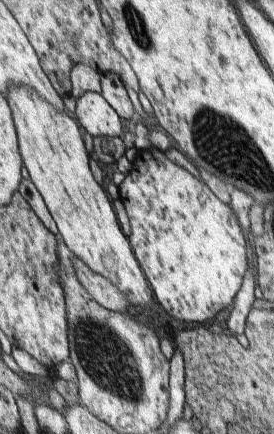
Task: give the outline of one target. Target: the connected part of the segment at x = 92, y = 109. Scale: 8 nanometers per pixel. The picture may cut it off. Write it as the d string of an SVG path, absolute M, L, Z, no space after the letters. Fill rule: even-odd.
M87 92L76 100L76 112L74 117L92 137L123 136L123 120L115 112L115 108L105 100L102 94Z

